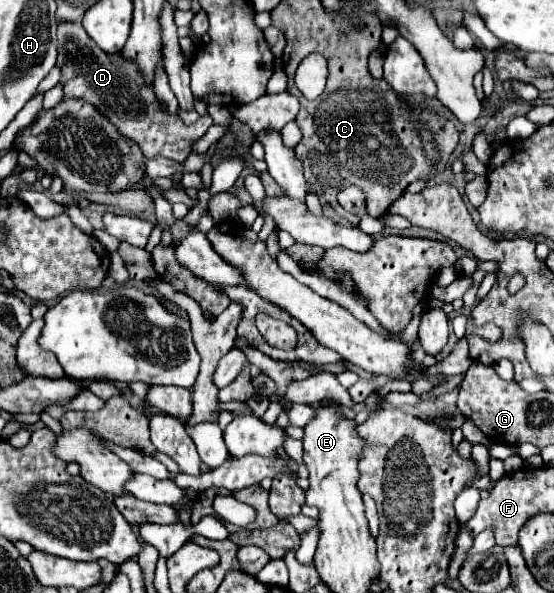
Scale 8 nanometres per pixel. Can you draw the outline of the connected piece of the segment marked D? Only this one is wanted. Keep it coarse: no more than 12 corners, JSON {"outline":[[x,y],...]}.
{"outline":[[58,25],[64,97],[82,97],[146,159],[184,161],[210,115],[166,115],[134,65]]}

